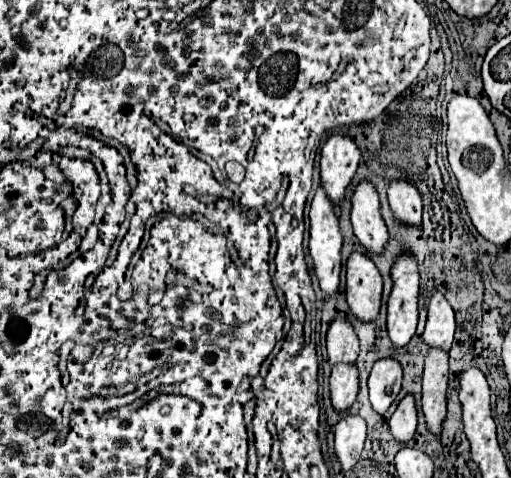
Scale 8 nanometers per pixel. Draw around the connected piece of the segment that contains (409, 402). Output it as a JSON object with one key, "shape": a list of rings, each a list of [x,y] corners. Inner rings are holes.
{"shape":[[[406,394],[396,412],[392,414],[390,418],[390,432],[392,436],[398,440],[398,442],[408,442],[412,436],[414,436],[414,430],[416,430],[416,402],[414,402],[414,396]]]}

